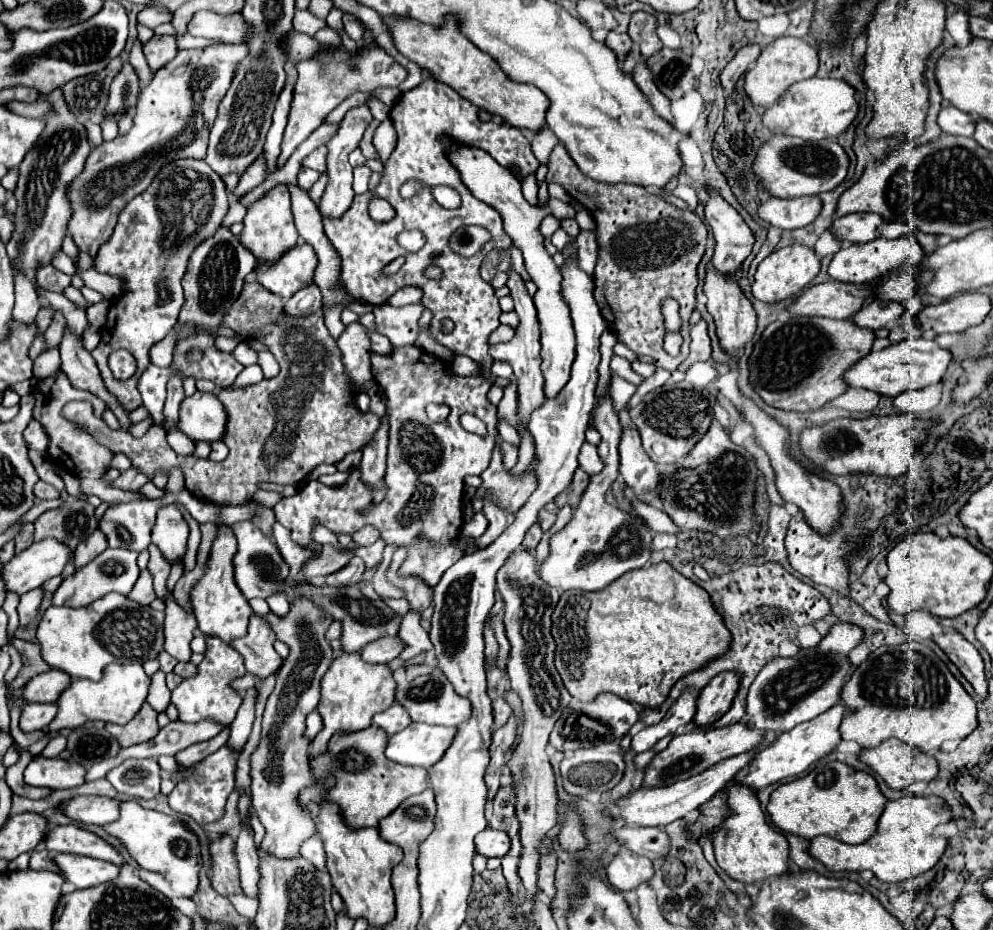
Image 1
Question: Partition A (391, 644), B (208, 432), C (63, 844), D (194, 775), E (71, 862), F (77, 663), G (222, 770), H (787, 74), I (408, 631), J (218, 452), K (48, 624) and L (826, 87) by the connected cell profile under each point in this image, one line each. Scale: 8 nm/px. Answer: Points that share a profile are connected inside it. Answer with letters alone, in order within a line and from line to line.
A
B
C
D G
E
F K
H
I
J
L

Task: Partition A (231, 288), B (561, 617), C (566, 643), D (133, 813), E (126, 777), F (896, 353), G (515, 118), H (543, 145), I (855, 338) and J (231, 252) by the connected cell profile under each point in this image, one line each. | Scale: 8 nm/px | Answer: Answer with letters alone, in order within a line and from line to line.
A J
B C
D
E
F
G
H
I

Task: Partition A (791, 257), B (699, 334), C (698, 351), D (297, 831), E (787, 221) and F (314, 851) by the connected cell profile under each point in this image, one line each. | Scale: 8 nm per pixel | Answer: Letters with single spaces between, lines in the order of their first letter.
A
B C
D
E
F

